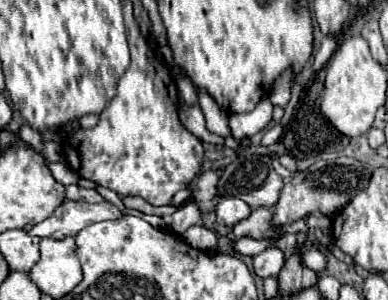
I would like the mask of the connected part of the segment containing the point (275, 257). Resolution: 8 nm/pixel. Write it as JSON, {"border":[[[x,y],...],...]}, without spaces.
{"border":[[[271,246],[271,248],[263,250],[261,254],[253,256],[253,268],[255,268],[255,274],[261,276],[261,278],[277,276],[279,270],[283,268],[283,264],[285,264],[285,254],[283,254],[277,246]]]}

